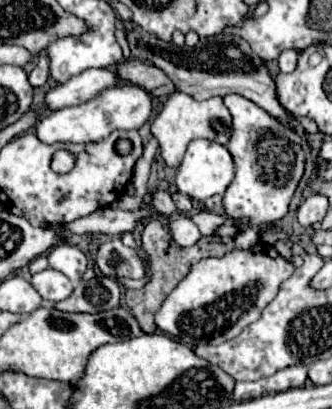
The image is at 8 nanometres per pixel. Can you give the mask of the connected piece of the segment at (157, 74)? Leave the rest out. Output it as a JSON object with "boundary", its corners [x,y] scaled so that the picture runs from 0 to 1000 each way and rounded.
{"boundary":[[[413,144],[364,149],[352,159],[352,178],[364,183],[370,198],[407,203],[407,208],[443,218],[461,237],[515,232],[533,222],[533,208],[521,208],[521,198],[509,198],[509,188],[497,188],[491,169],[473,169],[467,159],[443,159]]]}

